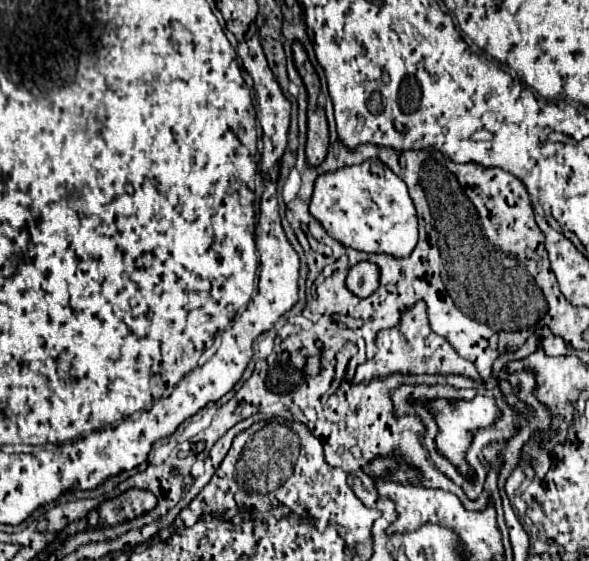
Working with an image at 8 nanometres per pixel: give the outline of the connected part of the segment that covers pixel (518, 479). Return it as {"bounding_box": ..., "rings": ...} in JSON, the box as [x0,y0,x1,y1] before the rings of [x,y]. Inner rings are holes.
{"bounding_box":[505,467,526,501],"rings":[[[517,467],[516,471],[510,475],[510,479],[506,481],[505,491],[511,501],[514,500],[516,491],[518,491],[524,483],[524,479],[526,479],[526,473],[522,471],[521,467]]]}

